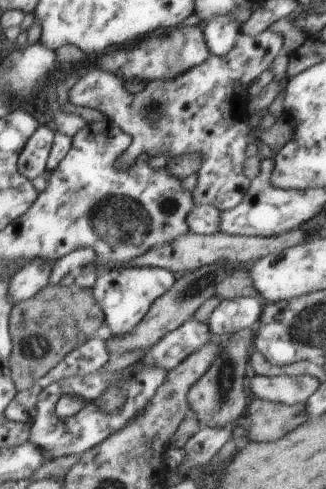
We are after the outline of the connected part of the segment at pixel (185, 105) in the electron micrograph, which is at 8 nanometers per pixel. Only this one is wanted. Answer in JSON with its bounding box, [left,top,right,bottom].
[69,28,284,212]

